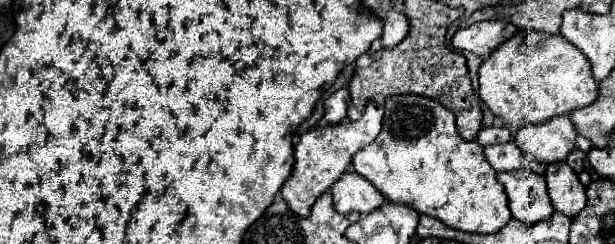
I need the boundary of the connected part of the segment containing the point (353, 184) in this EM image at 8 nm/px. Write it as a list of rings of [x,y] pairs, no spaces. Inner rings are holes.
[[[346,172],[336,180],[330,188],[332,198],[334,198],[334,208],[340,214],[348,214],[352,210],[360,214],[370,214],[372,210],[380,208],[384,204],[384,196],[368,184],[362,176],[356,176],[354,172]]]

